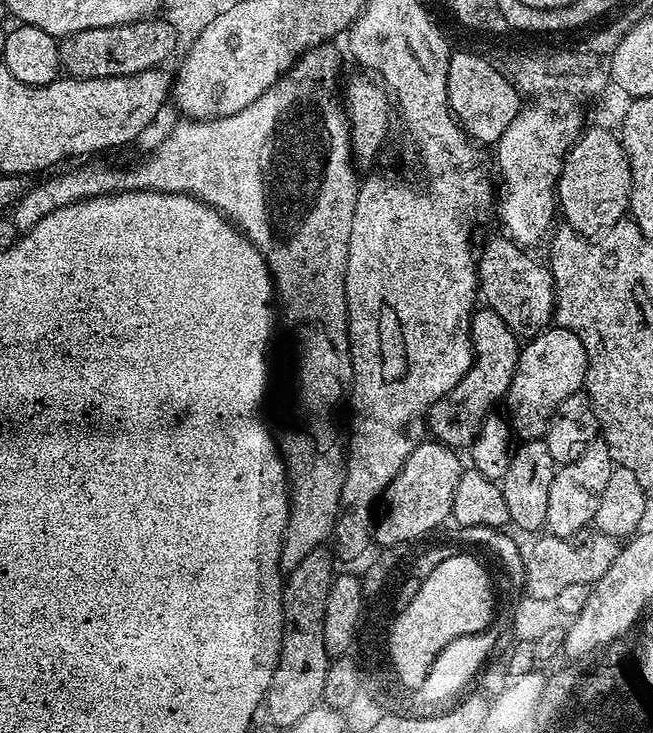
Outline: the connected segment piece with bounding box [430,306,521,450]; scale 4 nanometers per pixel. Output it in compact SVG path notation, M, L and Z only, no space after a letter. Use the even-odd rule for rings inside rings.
M480 306L473 311L470 334L472 335L472 365L462 378L462 382L458 382L458 386L454 386L454 390L450 390L450 394L445 396L430 413L430 432L436 435L433 437L453 450L467 449L476 439L484 419L495 409L492 407L499 400L501 403L507 397L508 387L514 378L516 359L520 357L521 345L516 344L517 333L512 332L510 326L506 326L506 322L502 322L502 318L498 318L498 314L494 314L494 310L490 307Z

